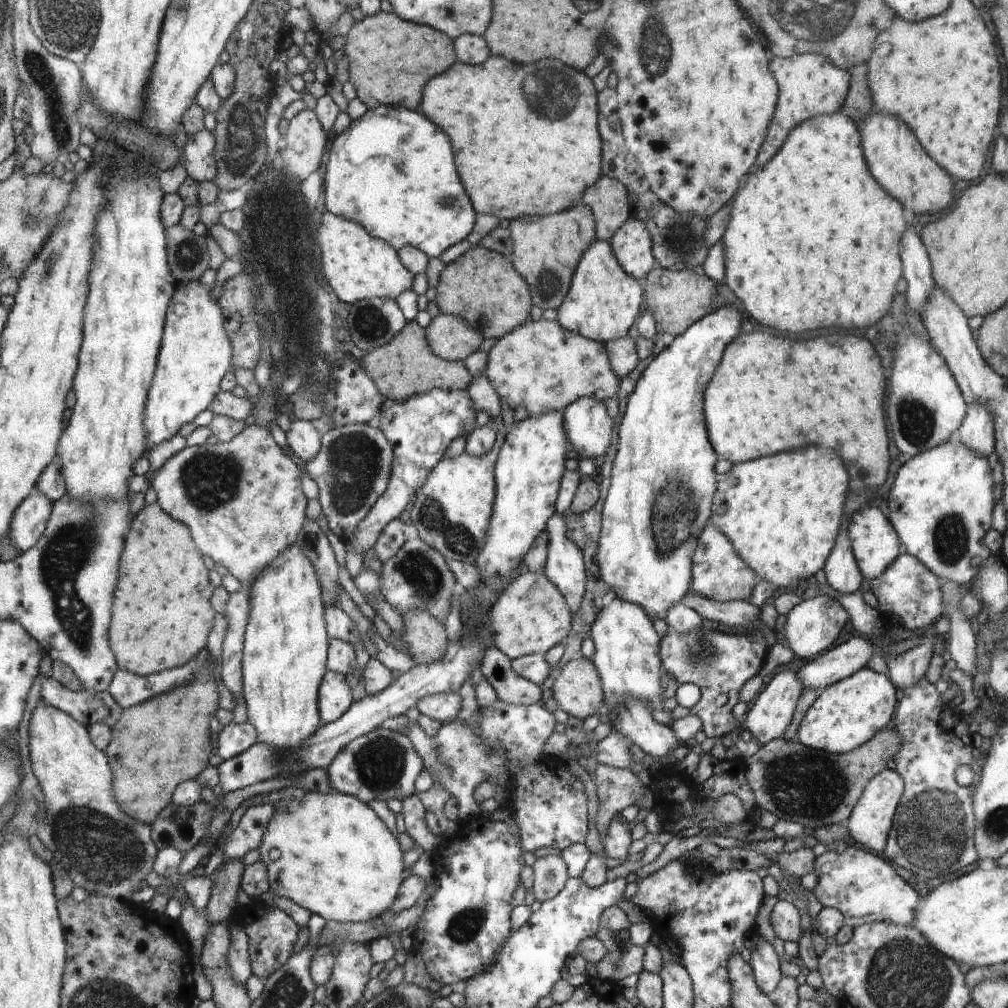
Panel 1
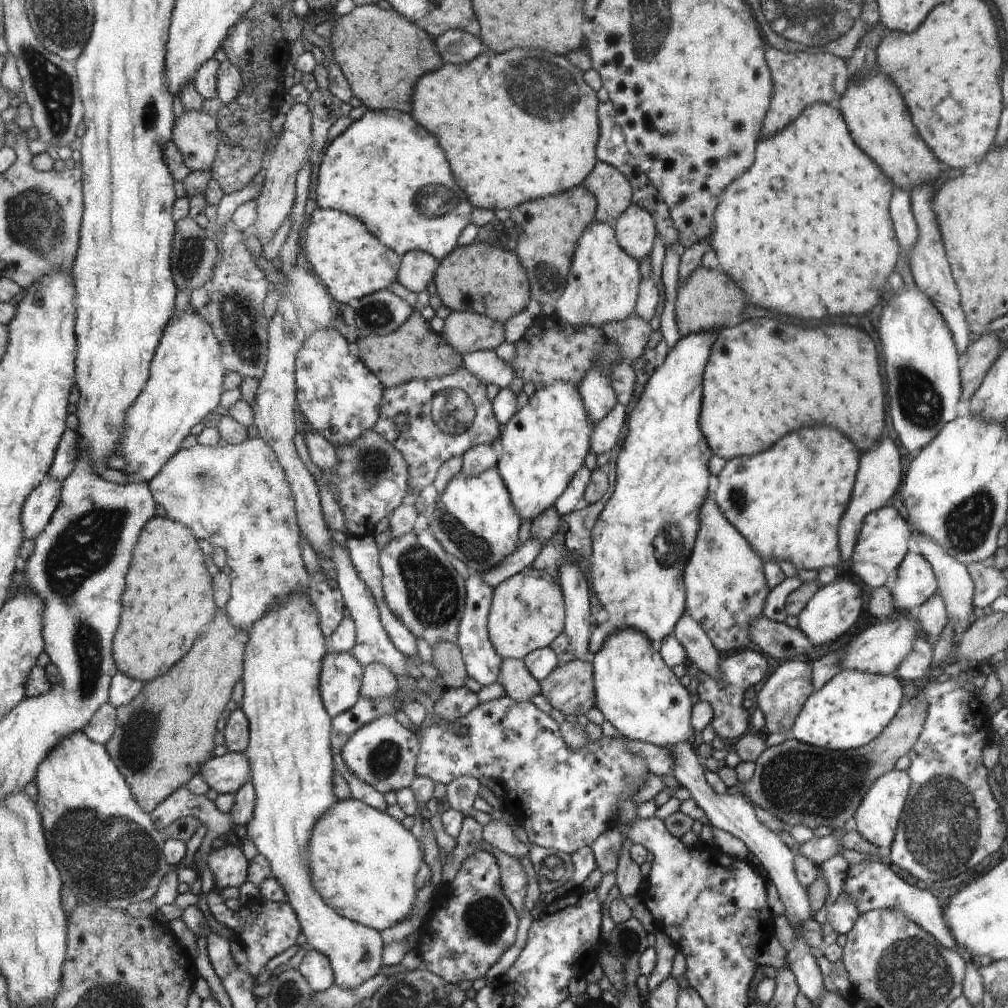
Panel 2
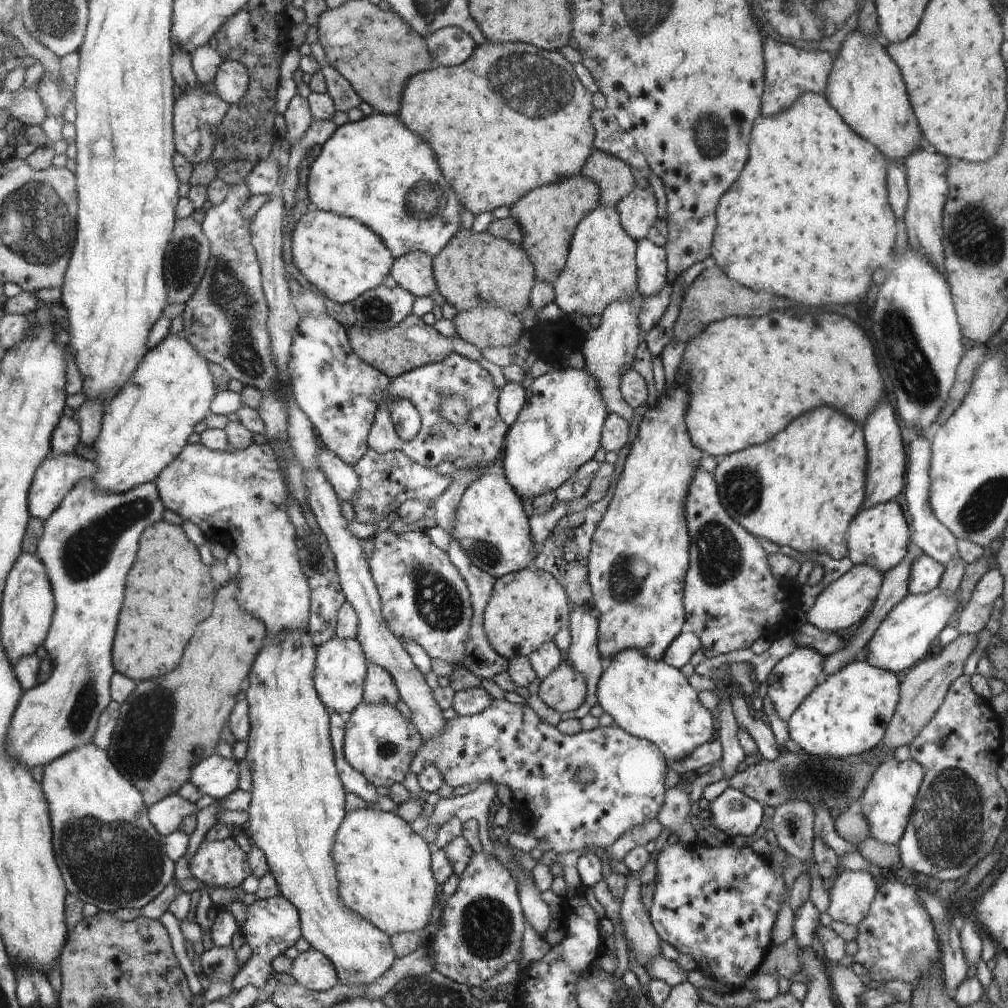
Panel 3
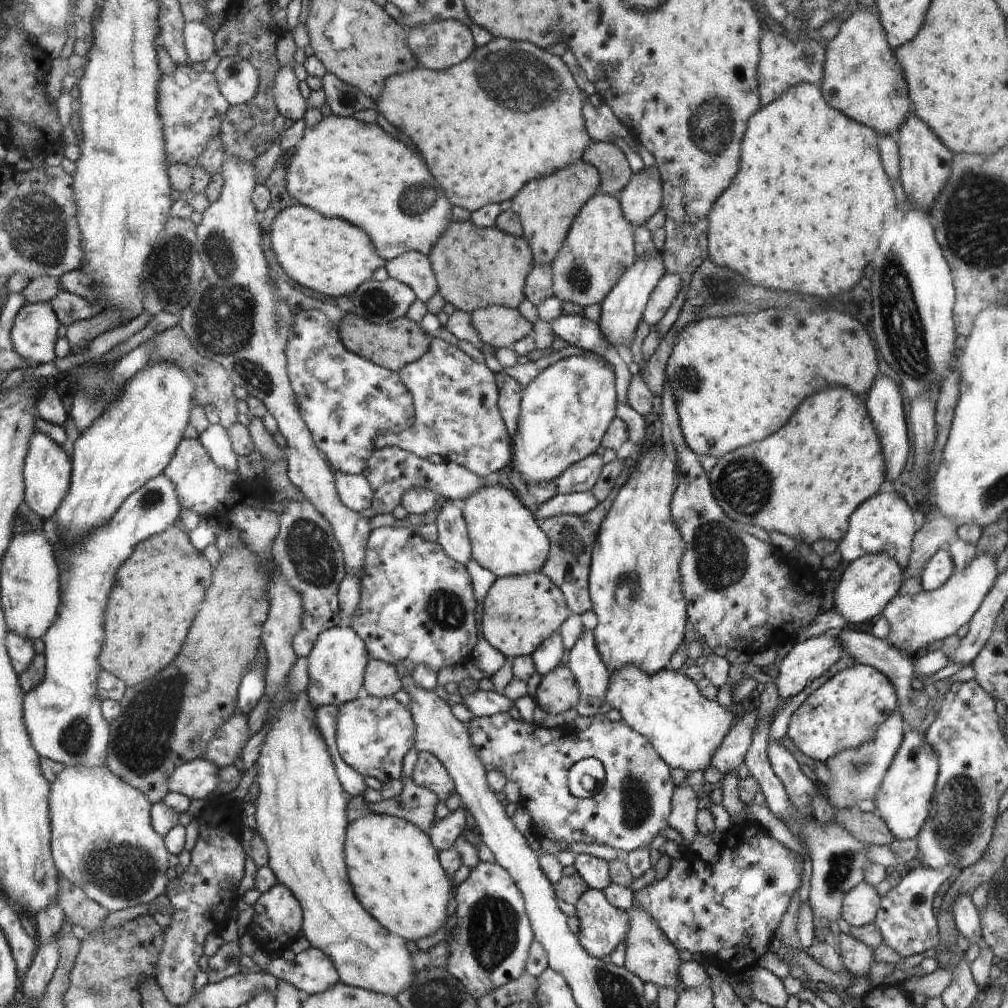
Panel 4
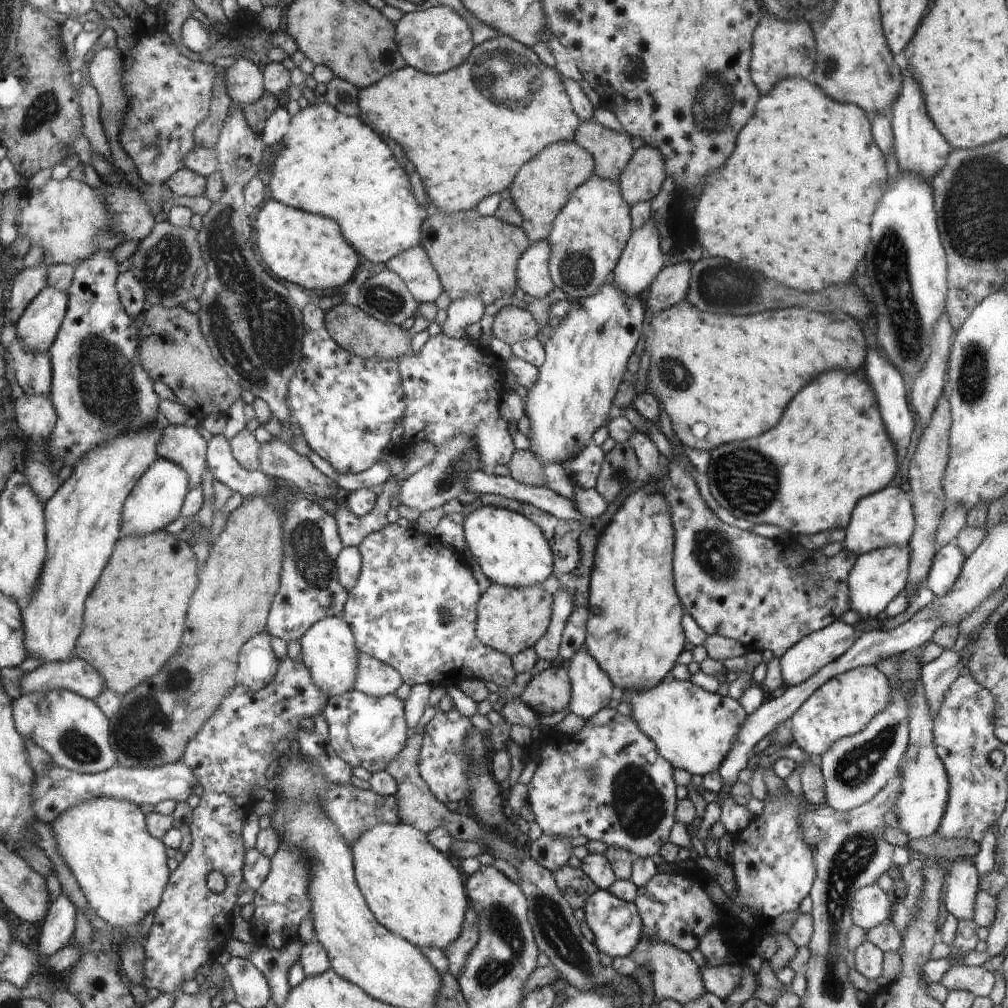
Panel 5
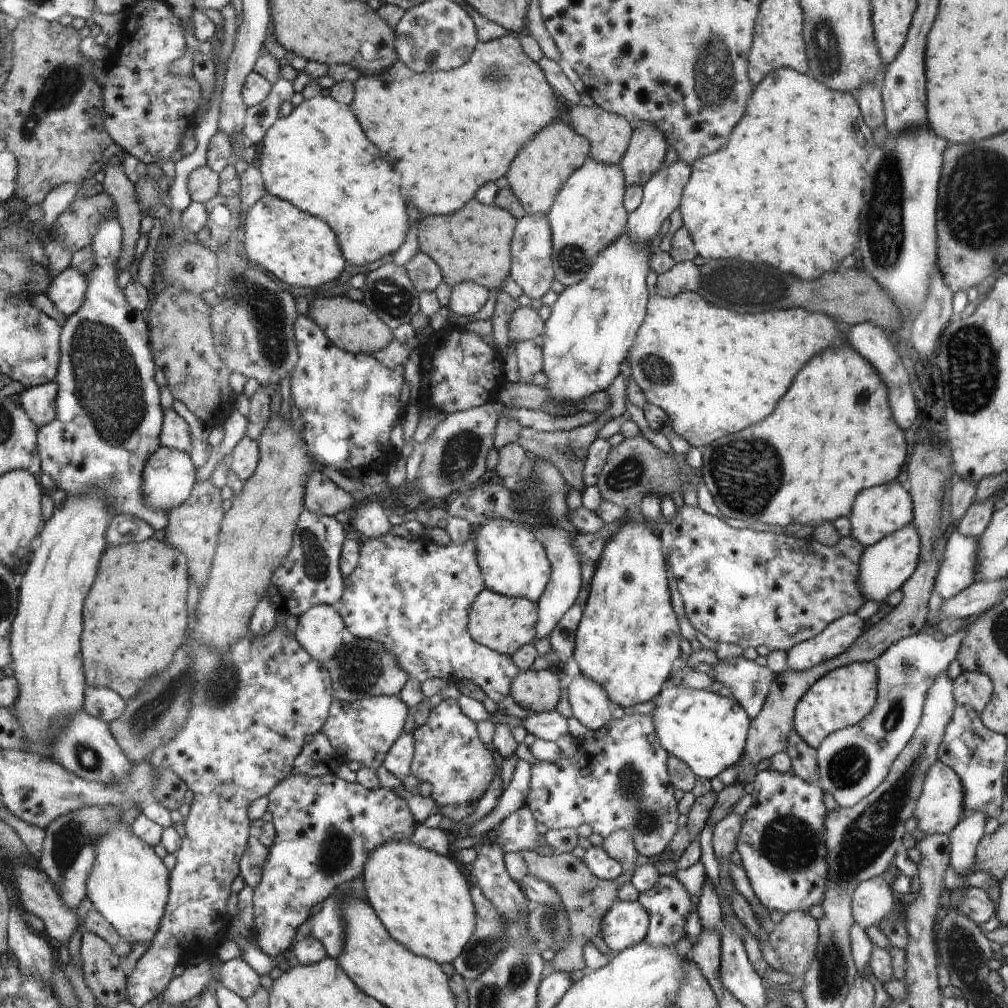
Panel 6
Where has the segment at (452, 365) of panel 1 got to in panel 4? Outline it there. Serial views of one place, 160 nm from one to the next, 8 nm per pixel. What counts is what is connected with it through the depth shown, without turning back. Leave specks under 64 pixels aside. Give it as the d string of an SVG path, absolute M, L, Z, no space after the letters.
M349 309L345 310L345 316L338 325L338 330L340 330L341 341L350 351L396 372L428 353L433 342L433 338L408 317L400 317L391 323L379 325L360 318Z

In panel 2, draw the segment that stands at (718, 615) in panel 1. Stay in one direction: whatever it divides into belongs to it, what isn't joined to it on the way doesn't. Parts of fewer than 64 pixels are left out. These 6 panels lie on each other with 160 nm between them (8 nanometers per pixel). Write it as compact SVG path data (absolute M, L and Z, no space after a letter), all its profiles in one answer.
M763 614L753 622L750 634L754 644L774 660L800 656L813 647L800 629L793 629L785 622L771 621Z

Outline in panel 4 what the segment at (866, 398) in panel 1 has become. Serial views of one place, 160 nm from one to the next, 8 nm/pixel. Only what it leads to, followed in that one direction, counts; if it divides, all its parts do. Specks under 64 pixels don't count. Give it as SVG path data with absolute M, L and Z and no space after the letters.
M766 310L749 315L704 317L689 322L679 332L664 372L675 398L685 443L699 457L710 455L718 458L774 434L790 420L798 404L814 392L846 386L848 390L854 390L854 394L868 394L868 390L873 388L878 362L862 324L848 314L822 310L820 314L804 312L804 316L798 318L784 314L782 310Z

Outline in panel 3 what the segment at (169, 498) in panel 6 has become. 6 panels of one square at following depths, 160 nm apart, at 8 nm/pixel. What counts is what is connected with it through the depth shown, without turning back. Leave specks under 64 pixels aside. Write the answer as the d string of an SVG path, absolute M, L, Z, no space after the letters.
M86 477L82 480L74 490L66 497L60 509L53 514L46 522L44 522L45 532L40 539L36 554L41 556L45 562L46 570L49 572L50 580L53 582L55 597L57 598L57 612L54 615L53 628L49 632L49 637L45 642L45 648L48 650L53 662L55 663L55 671L52 678L49 678L44 684L38 685L33 689L25 692L18 707L16 717L13 720L12 728L12 746L9 748L9 754L14 759L20 759L26 767L36 768L36 766L47 766L51 762L57 761L59 758L66 756L68 753L80 749L81 746L90 745L94 742L102 742L98 738L102 715L106 709L113 704L114 701L114 676L117 673L117 667L114 662L115 641L117 638L117 630L120 624L120 614L124 610L124 598L126 598L126 582L128 582L128 574L137 562L140 553L140 544L144 532L149 526L156 525L157 522L163 520L162 514L166 509L163 502L161 490L157 482L146 483L137 486L136 489L127 490L125 493L105 493L104 489L99 489L93 477Z

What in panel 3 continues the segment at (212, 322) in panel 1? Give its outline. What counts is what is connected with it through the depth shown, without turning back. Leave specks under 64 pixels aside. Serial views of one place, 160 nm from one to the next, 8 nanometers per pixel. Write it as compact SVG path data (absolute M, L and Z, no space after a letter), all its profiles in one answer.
M182 331L168 335L146 355L132 382L106 410L103 431L94 446L99 470L93 479L99 489L104 489L105 493L125 493L142 484L157 482L164 470L180 456L194 426L211 412L209 408L216 394L216 379L209 364Z

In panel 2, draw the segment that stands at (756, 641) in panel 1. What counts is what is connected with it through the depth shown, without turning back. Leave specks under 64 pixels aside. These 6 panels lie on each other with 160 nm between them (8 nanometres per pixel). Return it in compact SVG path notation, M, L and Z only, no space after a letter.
M742 648L736 652L730 652L726 655L720 656L719 673L721 674L721 681L712 678L708 673L700 670L690 660L686 660L687 666L686 674L690 677L697 678L697 692L699 693L699 700L702 703L708 703L713 710L712 728L716 734L722 738L724 742L729 740L736 740L742 738L742 734L748 730L750 726L750 718L748 712L742 710L742 700L744 700L744 692L746 688L754 686L760 680L764 680L764 676L768 676L768 662L762 654L751 651L747 648Z

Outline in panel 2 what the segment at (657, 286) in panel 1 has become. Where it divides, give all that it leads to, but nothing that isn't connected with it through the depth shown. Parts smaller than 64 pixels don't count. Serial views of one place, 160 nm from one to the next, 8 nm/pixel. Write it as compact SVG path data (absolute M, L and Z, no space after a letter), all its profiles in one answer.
M700 265L678 285L674 314L681 337L706 331L718 331L737 321L744 308L744 291L720 270L710 270Z

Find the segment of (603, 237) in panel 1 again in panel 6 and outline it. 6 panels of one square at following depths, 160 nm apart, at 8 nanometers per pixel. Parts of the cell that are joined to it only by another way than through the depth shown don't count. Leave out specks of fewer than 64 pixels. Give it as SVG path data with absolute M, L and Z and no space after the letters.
M573 105L570 110L570 122L579 135L586 137L592 145L589 159L606 165L618 165L624 159L626 149L629 148L633 136L633 125L622 115L605 111L602 107L587 107L586 105Z

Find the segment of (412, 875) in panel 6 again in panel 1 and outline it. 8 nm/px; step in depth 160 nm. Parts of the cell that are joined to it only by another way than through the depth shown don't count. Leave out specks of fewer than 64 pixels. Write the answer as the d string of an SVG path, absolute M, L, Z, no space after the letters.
M305 792L301 793L293 805L272 813L266 828L264 829L262 840L257 846L258 854L260 854L260 860L264 862L267 868L267 875L269 878L270 891L274 893L276 897L286 897L293 900L296 904L299 904L302 908L309 910L311 914L318 914L322 916L324 920L334 922L353 922L361 923L374 920L378 918L382 913L388 912L396 898L400 894L400 888L402 886L402 880L404 880L404 866L402 866L402 850L396 842L396 838L392 836L392 832L387 828L385 822L370 808L366 803L363 803L360 799L357 799L354 795L340 794L339 792L321 793L321 792Z

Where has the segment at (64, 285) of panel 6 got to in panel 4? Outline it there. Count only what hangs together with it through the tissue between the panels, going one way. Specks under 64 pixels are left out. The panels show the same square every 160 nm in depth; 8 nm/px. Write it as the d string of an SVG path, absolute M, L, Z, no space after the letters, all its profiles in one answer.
M30 303L19 312L13 328L16 350L33 366L55 362L56 342L60 338L62 322L47 303Z

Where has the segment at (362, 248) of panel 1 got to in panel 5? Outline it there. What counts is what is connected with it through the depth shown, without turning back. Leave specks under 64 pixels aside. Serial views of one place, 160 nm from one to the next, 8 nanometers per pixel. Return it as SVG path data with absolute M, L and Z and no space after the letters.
M274 199L266 201L256 211L255 229L263 261L276 278L304 289L326 290L341 287L354 276L360 264L358 251L345 238L334 219L295 209Z

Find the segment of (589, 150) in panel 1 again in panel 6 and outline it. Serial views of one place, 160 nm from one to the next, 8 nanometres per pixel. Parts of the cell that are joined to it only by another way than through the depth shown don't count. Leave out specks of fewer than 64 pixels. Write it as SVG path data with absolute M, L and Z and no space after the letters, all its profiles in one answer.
M508 34L502 38L491 40L488 42L478 42L476 50L458 69L451 71L434 71L431 73L418 73L410 70L399 58L392 66L386 70L381 70L368 76L360 76L355 82L355 95L351 105L354 106L354 114L358 114L358 122L362 122L362 126L366 126L366 136L370 138L370 142L378 142L378 148L386 154L386 158L390 158L390 162L394 162L394 166L398 166L400 174L402 174L402 190L406 190L407 196L412 203L418 208L419 212L426 215L451 215L458 212L470 200L476 197L482 185L490 184L500 180L502 176L507 176L508 168L516 155L547 126L550 126L558 118L558 99L553 86L550 86L549 79L545 77L545 71L541 69L539 63L534 62L526 56L521 47L518 35Z

